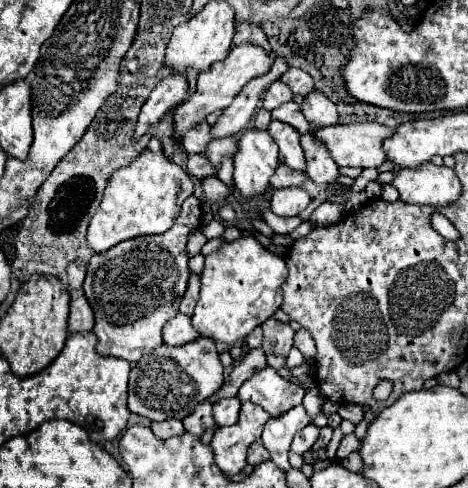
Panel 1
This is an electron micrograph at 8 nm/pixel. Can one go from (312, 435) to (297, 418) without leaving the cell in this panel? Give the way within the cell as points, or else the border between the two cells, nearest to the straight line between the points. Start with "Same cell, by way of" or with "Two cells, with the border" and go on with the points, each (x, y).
Two cells, with the border (291, 452), (291, 444), (294, 435), (298, 431), (300, 431), (300, 429), (304, 429), (304, 427), (307, 427), (311, 423)

